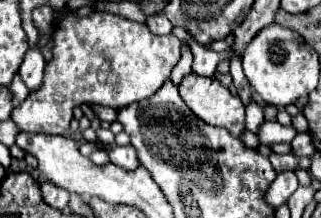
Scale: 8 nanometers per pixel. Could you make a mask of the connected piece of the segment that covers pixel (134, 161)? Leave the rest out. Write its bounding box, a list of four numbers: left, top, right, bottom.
[109,145,139,169]

